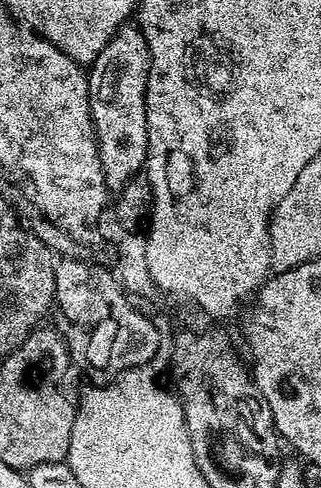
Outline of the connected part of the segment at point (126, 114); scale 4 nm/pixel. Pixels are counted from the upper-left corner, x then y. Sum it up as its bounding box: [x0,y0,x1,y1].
[87,23,151,191]

